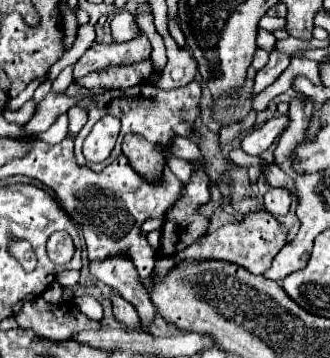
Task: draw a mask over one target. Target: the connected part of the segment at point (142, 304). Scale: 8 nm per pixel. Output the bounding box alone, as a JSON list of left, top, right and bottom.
[90,255,156,333]

